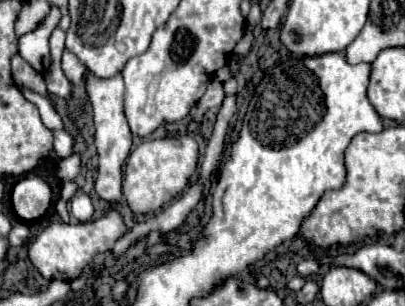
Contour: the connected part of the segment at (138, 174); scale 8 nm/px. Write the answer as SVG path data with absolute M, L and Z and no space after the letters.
M186 135L180 139L158 139L140 143L128 157L124 169L122 191L128 201L128 207L134 215L158 211L168 205L178 193L182 193L194 175L198 165L198 143L194 137Z

